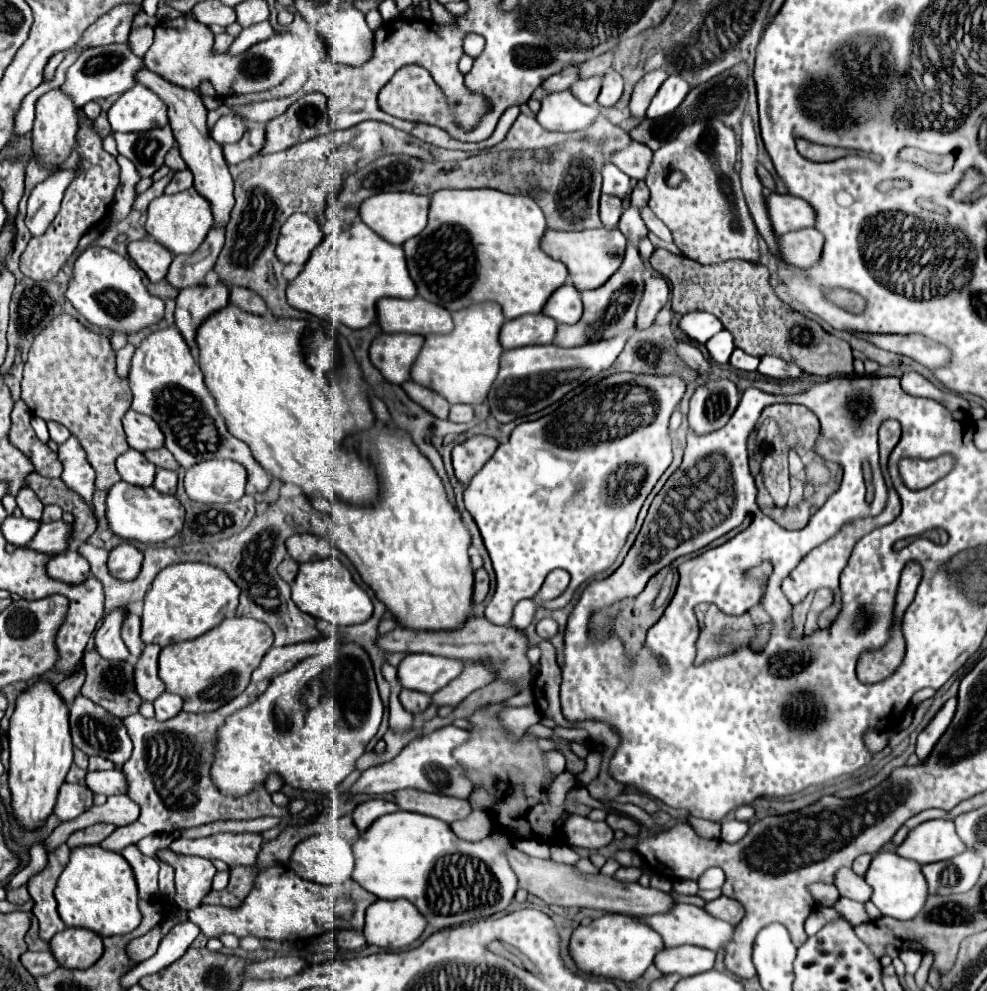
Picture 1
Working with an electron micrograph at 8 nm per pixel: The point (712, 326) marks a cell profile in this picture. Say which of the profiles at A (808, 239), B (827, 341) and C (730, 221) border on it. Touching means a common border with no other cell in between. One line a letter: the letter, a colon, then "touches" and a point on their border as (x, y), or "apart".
A: apart
B: touches (706, 312)
C: apart

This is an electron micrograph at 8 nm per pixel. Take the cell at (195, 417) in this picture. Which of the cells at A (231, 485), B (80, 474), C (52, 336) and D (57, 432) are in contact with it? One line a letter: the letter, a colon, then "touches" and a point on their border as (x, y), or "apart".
A: touches (225, 459)
B: apart
C: touches (131, 392)
D: apart

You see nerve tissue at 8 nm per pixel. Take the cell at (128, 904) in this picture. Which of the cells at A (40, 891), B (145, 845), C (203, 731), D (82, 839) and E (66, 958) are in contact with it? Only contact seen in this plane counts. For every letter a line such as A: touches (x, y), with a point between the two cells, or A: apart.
A: touches (55, 888)
B: apart
C: touches (109, 849)
D: touches (85, 845)
E: touches (87, 929)

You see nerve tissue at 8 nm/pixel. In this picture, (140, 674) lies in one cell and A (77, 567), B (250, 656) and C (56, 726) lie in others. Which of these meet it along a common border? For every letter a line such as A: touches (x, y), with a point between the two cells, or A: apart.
A: apart
B: touches (158, 670)
C: apart

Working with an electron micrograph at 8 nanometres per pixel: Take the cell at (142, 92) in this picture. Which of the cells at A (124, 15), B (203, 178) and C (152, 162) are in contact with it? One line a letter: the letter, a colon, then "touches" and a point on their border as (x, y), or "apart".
A: apart
B: touches (159, 97)
C: touches (140, 131)

